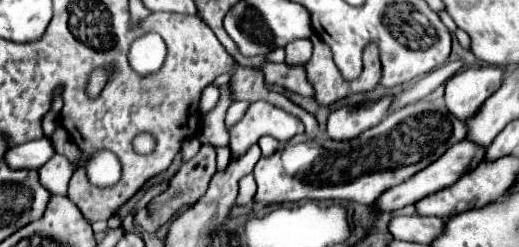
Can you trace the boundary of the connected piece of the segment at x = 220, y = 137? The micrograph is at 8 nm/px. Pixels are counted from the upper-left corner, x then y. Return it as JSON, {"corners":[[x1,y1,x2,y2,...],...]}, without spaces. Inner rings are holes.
{"corners":[[223,86,219,106,215,106,215,110,211,110,203,116,203,124,201,124,201,130,197,134,203,144,207,144,207,142,211,142,213,146,227,146,229,144,229,134,223,126,223,114,227,112,229,106,231,106,229,86]]}

